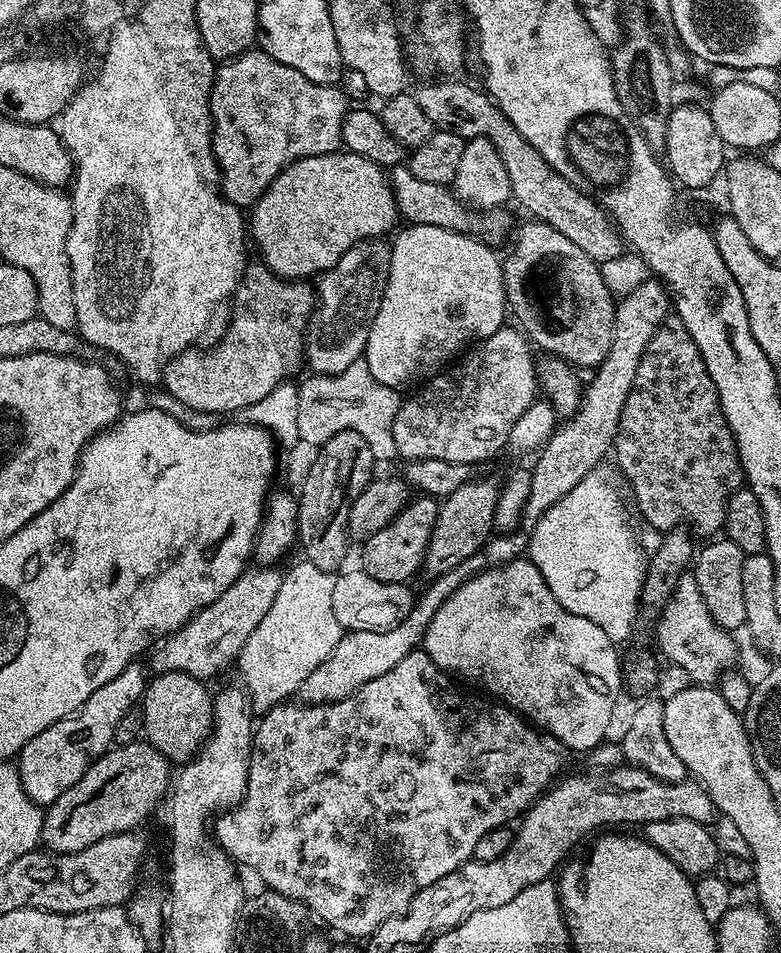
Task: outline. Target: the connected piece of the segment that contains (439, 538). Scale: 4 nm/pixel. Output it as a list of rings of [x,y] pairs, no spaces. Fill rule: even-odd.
[[[473,478],[466,486],[458,486],[454,494],[439,501],[436,529],[432,531],[422,565],[423,571],[429,572],[429,577],[441,576],[454,566],[466,562],[466,558],[473,556],[488,543],[494,532],[494,510],[499,497],[497,481]]]

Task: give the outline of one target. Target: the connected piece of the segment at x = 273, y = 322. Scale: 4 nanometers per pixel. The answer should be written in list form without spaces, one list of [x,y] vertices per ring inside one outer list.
[[[262,262],[255,263],[245,267],[244,278],[232,295],[230,319],[224,336],[207,350],[181,352],[164,367],[163,391],[172,394],[190,410],[218,414],[248,409],[284,381],[291,381],[300,364],[302,368],[305,363],[304,331],[308,328],[312,309],[316,307],[313,285],[308,280],[284,280]]]

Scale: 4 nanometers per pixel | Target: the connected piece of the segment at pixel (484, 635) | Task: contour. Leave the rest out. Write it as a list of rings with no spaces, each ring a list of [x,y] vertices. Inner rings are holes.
[[[527,558],[512,560],[509,564],[499,564],[496,568],[485,568],[484,571],[468,579],[465,584],[458,586],[458,590],[454,590],[454,594],[446,598],[438,614],[434,614],[424,635],[422,648],[442,671],[461,681],[469,680],[470,683],[477,684],[481,688],[479,689],[481,693],[495,698],[505,708],[510,708],[519,716],[523,716],[529,724],[539,728],[541,732],[549,732],[551,736],[558,738],[558,742],[564,744],[565,749],[571,751],[573,748],[576,752],[588,752],[603,742],[604,735],[612,724],[612,715],[616,712],[616,699],[620,696],[620,688],[622,692],[622,664],[620,668],[620,656],[616,653],[619,652],[617,645],[613,644],[610,638],[606,638],[606,633],[598,626],[594,626],[594,622],[589,622],[587,618],[578,618],[578,614],[570,614],[570,610],[563,608],[558,598],[550,594],[550,586],[546,586],[546,578],[538,574],[538,566],[534,566],[534,562]]]

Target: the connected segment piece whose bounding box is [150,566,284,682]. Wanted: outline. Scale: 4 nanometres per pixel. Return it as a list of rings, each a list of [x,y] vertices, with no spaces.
[[[249,567],[210,606],[191,616],[184,627],[163,637],[151,649],[153,673],[185,672],[194,678],[208,682],[211,676],[224,671],[231,663],[239,661],[246,638],[254,634],[258,622],[262,622],[266,610],[270,610],[275,595],[282,587],[284,572],[279,567]]]

